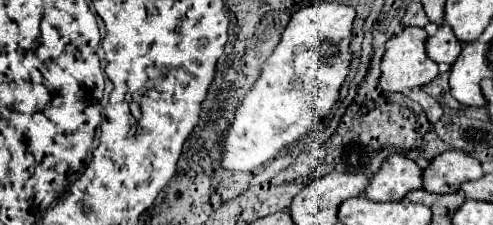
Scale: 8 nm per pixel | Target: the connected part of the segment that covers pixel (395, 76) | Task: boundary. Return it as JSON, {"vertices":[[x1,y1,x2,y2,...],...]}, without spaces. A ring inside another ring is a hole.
{"vertices":[[404,27,398,35,394,35,390,41,386,41,386,51,380,61,380,87,384,91,406,91,410,87,422,87,428,85,438,75,438,65,428,59,424,51,424,39,428,33,420,27]]}

